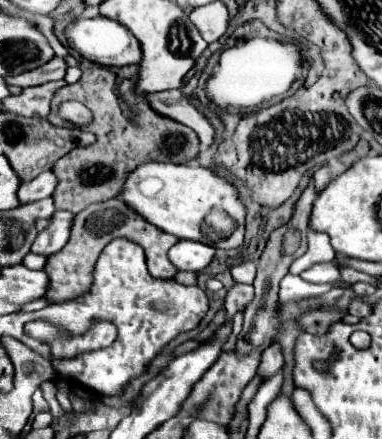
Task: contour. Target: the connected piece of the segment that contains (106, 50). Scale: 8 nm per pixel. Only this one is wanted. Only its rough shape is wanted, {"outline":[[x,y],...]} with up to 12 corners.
{"outline":[[103,16],[65,28],[69,46],[101,66],[139,64],[139,42]]}

